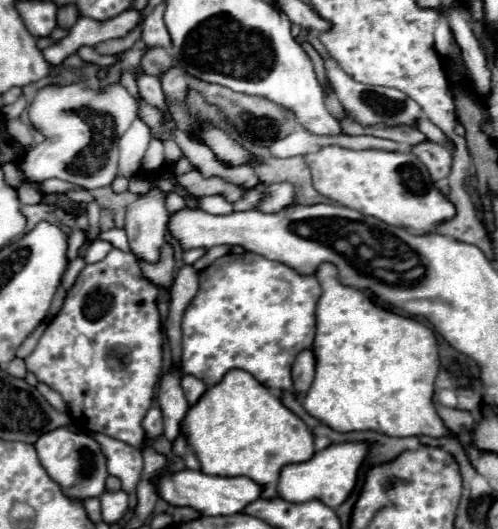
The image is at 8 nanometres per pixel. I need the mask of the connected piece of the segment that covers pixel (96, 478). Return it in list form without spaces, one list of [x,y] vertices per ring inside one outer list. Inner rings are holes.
[[[57,428],[53,432],[45,432],[45,436],[39,436],[35,442],[37,456],[41,460],[41,466],[47,470],[49,478],[59,484],[61,492],[69,496],[69,500],[81,500],[97,498],[105,492],[105,480],[107,480],[107,466],[105,456],[99,450],[99,444],[89,438],[87,434],[75,434],[67,428]],[[71,442],[71,444],[67,444]]]

